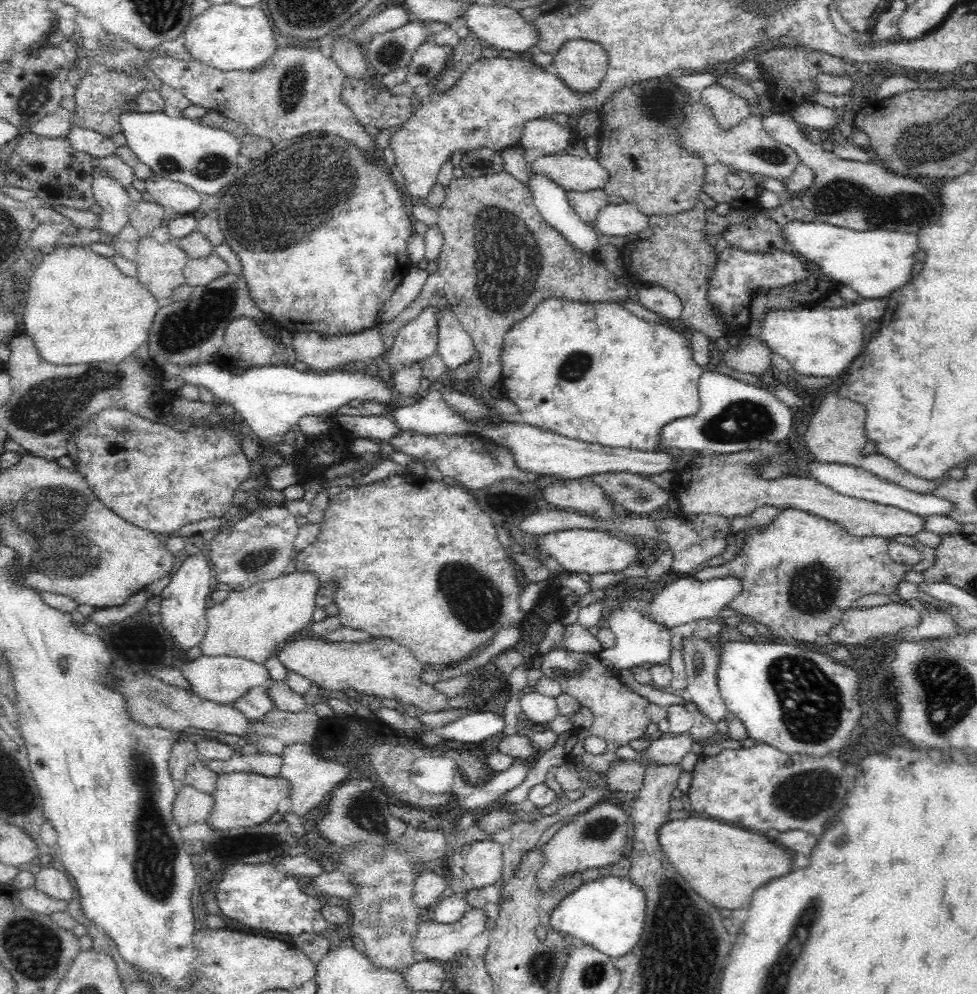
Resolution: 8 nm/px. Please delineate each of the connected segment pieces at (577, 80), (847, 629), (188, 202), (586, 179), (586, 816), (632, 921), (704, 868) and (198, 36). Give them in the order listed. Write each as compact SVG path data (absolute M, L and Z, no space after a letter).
M567 40L553 55L560 81L578 95L600 87L607 76L608 57L601 44L590 40Z
M892 602L876 608L853 609L845 613L840 622L829 632L830 640L838 644L860 644L860 640L892 634L920 622L921 612Z
M153 174L145 180L145 186L153 203L160 207L170 206L181 216L191 214L201 206L203 195L184 183Z
M566 152L560 157L535 157L530 169L536 173L544 173L544 177L548 177L565 191L588 192L602 189L608 180L606 169L590 155L582 158Z
M603 803L594 805L585 813L578 814L574 820L569 820L545 844L544 866L536 873L539 892L543 894L552 886L552 882L566 874L581 873L594 868L602 868L618 862L629 849L627 811L616 804Z
M604 876L588 880L578 886L578 890L556 904L551 914L551 925L557 932L569 935L577 943L589 944L606 956L620 958L628 954L640 940L646 897L629 878L622 876Z
M692 813L688 818L668 818L664 824L660 824L658 830L661 850L667 856L669 863L680 876L688 880L688 884L702 898L712 902L716 908L728 908L728 910L748 908L756 888L790 872L792 858L782 848L774 846L772 842L768 842L766 838L762 838L758 834L750 834L740 828L732 828L732 826L728 826L728 823L719 819L706 818Z
M235 4L209 5L206 10L196 13L191 17L181 38L184 38L184 47L192 60L223 72L258 69L277 48L266 14L260 8L242 8Z

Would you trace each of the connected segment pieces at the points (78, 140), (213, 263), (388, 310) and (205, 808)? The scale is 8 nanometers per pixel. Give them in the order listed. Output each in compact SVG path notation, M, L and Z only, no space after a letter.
M73 121L71 123L71 128L66 138L71 142L72 148L85 152L91 157L114 155L117 147L110 137L104 137L94 130L80 128Z
M210 253L206 258L189 259L183 270L185 283L192 288L208 284L212 279L222 276L229 268L216 253Z
M418 266L412 267L386 304L383 304L378 322L389 323L403 310L406 310L416 300L428 277L429 272L426 272L426 269L422 270Z
M184 784L179 791L173 804L173 819L180 828L188 824L204 824L210 816L213 807L212 795L200 792L194 787Z

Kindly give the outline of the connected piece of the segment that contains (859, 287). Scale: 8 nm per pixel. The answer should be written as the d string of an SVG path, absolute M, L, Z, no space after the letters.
M786 222L780 237L790 245L790 251L813 269L824 273L838 284L850 286L865 299L895 295L898 288L910 282L914 252L918 250L914 233L881 230L855 231L824 222Z

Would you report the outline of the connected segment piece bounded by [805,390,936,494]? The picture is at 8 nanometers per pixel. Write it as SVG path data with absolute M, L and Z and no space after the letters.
M833 390L824 394L817 413L812 416L809 424L805 440L809 452L815 460L854 464L910 491L932 494L935 489L936 484L932 484L932 480L908 480L908 476L900 476L900 472L896 472L896 468L892 468L892 464L888 464L888 460L880 460L880 456L872 456L872 454L862 455L861 452L866 448L868 441L864 428L864 408L860 408L858 402L852 402L848 398L839 396L837 391Z

